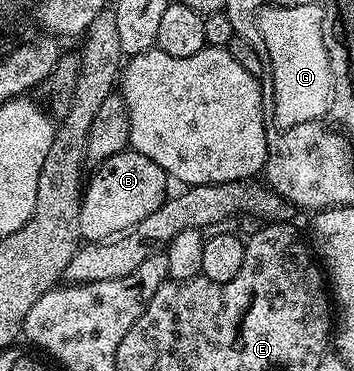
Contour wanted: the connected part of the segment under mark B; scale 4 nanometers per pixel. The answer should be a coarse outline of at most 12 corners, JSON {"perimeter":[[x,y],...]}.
{"perimeter":[[113,154],[90,173],[84,241],[110,240],[149,218],[167,173],[145,154]]}

